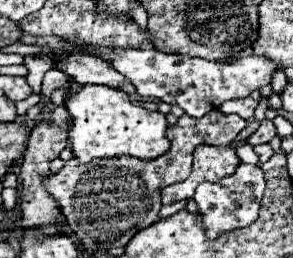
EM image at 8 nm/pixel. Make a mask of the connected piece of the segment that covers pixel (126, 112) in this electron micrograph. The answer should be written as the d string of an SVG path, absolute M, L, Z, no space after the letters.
M80 86L78 92L68 92L64 106L70 114L68 142L74 156L80 162L90 162L94 158L110 156L134 156L142 160L152 160L168 150L166 138L166 116L158 110L148 110L140 104L130 102L130 96L118 88L110 86Z

